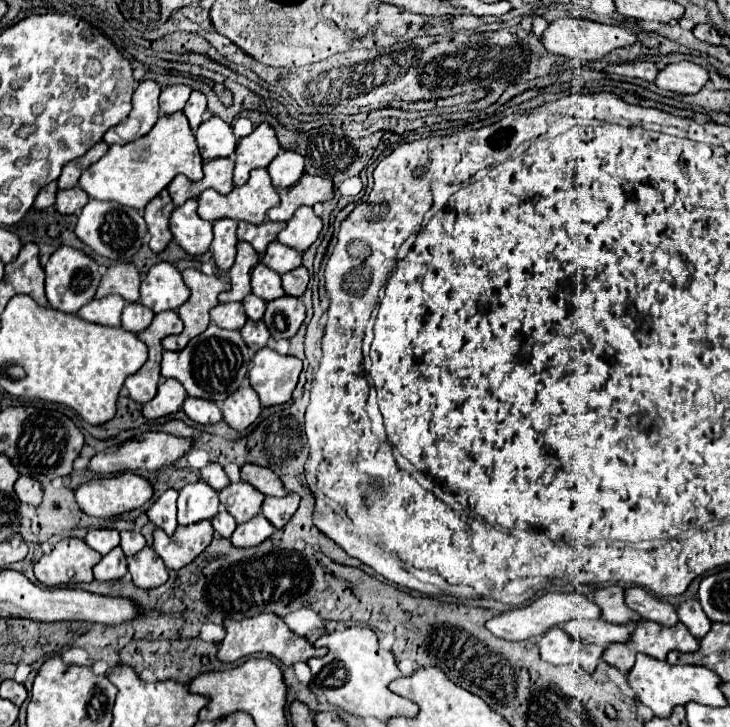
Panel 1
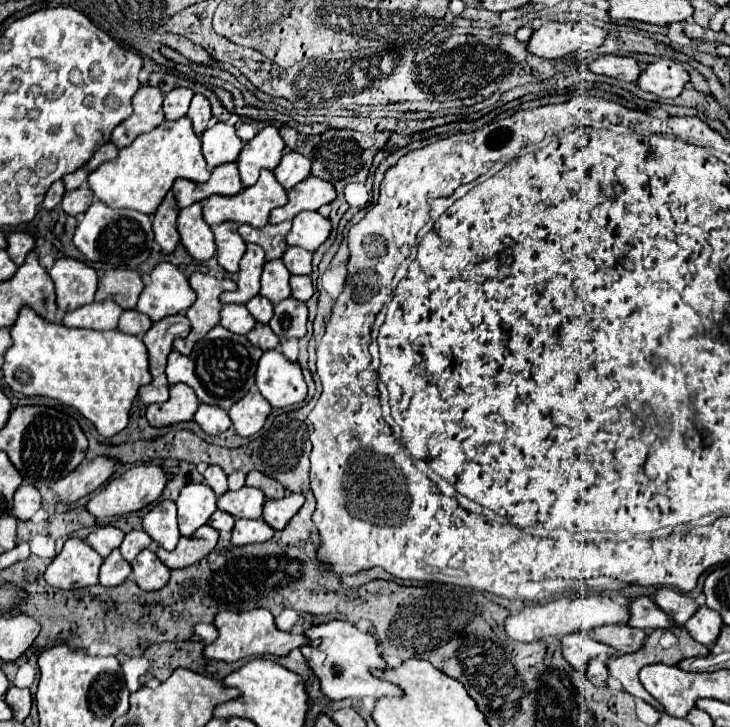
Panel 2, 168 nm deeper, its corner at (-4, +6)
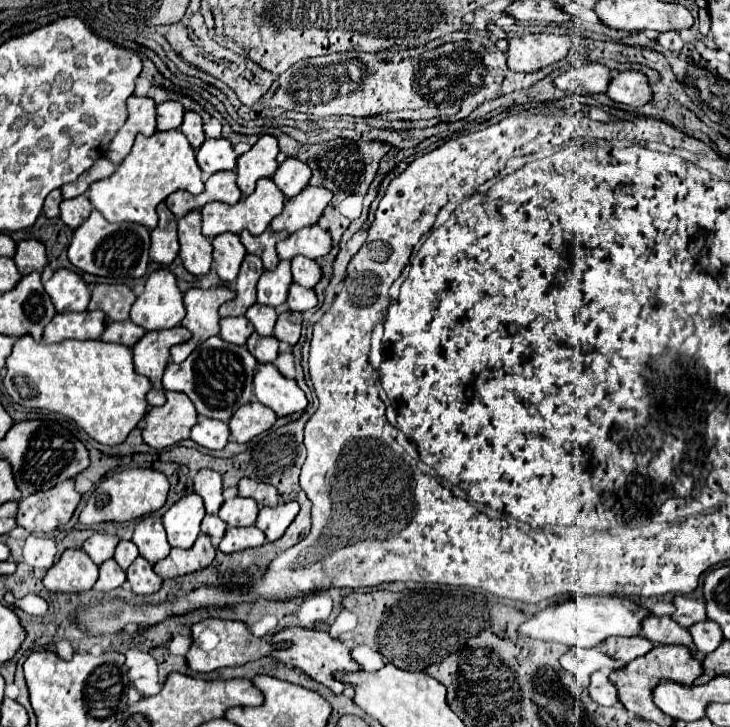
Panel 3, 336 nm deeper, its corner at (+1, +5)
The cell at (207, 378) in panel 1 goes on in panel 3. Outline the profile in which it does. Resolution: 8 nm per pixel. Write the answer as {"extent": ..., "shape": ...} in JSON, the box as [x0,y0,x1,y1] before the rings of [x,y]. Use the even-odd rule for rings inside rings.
{"extent":[164,335,256,423],"shape":[[[216,335],[206,339],[200,347],[196,347],[196,351],[192,351],[192,355],[182,365],[168,363],[164,373],[164,389],[186,393],[196,405],[198,415],[228,423],[236,407],[242,407],[252,399],[254,371],[256,359],[252,359],[246,347],[224,343],[224,339]]]}

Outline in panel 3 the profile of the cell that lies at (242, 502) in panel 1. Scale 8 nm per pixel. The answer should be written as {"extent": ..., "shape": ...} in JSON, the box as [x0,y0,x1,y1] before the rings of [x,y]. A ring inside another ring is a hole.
{"extent":[218,497,258,527],"shape":[[[234,497],[230,501],[224,501],[224,505],[218,511],[218,517],[228,527],[250,527],[254,525],[258,515],[258,503],[254,499]]]}

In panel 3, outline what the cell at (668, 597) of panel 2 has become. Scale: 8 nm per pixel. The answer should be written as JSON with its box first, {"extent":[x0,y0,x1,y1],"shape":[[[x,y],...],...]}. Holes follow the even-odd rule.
{"extent":[672,595,706,627],"shape":[[[678,595],[674,599],[674,605],[676,605],[676,613],[672,615],[672,619],[682,625],[682,627],[690,627],[694,623],[700,623],[700,621],[706,621],[706,609],[704,609],[704,603],[698,601],[698,599],[692,599],[692,597],[686,597],[686,595]]]}

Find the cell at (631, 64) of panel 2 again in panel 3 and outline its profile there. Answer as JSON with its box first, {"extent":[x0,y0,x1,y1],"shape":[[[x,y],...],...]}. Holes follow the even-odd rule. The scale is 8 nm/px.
{"extent":[554,63,610,93],"shape":[[[586,63],[580,67],[570,67],[554,79],[556,89],[566,93],[604,93],[610,83],[610,69],[600,63]]]}

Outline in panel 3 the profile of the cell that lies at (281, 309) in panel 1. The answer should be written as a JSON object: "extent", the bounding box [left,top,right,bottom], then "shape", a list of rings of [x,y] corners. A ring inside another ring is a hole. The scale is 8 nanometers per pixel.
{"extent":[274,311,302,345],"shape":[[[286,311],[278,317],[276,327],[274,327],[274,337],[278,341],[284,341],[288,345],[296,345],[300,339],[300,329],[302,329],[302,313]]]}

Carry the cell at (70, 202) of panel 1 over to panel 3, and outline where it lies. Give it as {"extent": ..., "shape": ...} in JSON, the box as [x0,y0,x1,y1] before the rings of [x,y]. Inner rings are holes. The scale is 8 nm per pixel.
{"extent":[60,195,92,229],"shape":[[[86,195],[70,199],[70,201],[62,201],[62,205],[60,205],[60,219],[70,229],[80,227],[88,219],[90,213],[92,213],[92,203],[90,203],[90,199]]]}

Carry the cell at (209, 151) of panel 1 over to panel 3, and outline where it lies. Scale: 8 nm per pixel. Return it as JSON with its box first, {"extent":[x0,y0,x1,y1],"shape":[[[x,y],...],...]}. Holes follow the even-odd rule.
{"extent":[196,139,238,177],"shape":[[[208,139],[196,151],[198,167],[204,171],[204,177],[210,177],[218,171],[232,171],[236,167],[238,155],[234,153],[230,141],[226,139]]]}

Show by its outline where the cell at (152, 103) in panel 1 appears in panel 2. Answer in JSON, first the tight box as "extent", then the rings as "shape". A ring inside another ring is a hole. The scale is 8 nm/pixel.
{"extent":[111,84,163,148],"shape":[[[145,84],[133,96],[133,114],[113,130],[111,140],[117,144],[117,148],[123,148],[139,134],[151,132],[163,120],[163,92]]]}

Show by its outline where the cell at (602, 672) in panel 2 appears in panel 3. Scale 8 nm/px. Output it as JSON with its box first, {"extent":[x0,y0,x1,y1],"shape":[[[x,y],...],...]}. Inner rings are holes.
{"extent":[590,671,618,707],"shape":[[[596,671],[596,675],[592,675],[590,697],[592,697],[596,703],[604,705],[604,707],[612,707],[612,705],[618,701],[616,687],[608,681],[608,673]]]}

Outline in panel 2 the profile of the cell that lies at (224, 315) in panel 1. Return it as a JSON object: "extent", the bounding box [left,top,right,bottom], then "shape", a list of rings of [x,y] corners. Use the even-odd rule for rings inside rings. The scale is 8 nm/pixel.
{"extent":[221,304,257,334],"shape":[[[225,304],[221,308],[221,326],[235,334],[247,334],[255,324],[257,320],[243,304]]]}

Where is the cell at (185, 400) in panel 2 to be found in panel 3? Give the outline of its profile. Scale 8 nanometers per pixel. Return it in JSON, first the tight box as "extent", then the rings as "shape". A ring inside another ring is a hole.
{"extent":[142,391,198,451],"shape":[[[168,391],[166,399],[166,405],[150,409],[142,429],[144,441],[156,451],[164,451],[184,439],[190,439],[190,429],[198,421],[188,395]]]}

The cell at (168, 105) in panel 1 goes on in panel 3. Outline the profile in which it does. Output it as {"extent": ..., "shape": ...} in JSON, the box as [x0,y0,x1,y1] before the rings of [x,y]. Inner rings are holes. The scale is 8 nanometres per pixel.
{"extent":[156,101,184,131],"shape":[[[166,101],[156,107],[158,113],[158,131],[172,131],[182,125],[182,115],[184,109],[176,101]]]}

